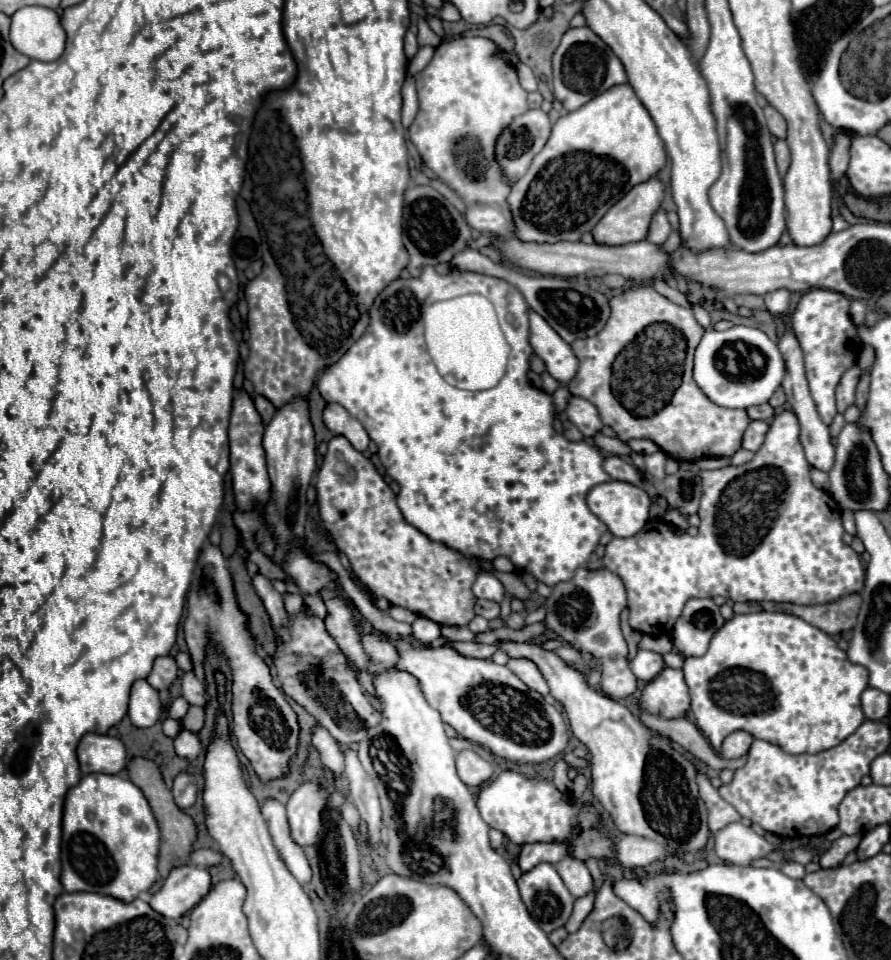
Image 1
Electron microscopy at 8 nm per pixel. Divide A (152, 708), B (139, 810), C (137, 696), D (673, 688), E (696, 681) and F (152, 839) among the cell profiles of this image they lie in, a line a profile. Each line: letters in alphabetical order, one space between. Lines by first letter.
A C
B F
D
E

